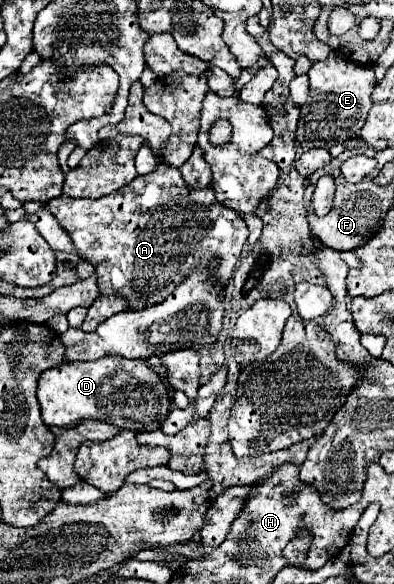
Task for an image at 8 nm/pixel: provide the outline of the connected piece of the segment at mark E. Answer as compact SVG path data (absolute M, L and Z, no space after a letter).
M331 53L325 61L311 65L309 83L311 91L307 103L301 107L297 143L303 145L303 149L331 149L333 145L345 143L349 137L359 135L371 109L371 93L377 83L373 67L363 67L355 61L349 61L347 57L341 57L341 53Z

